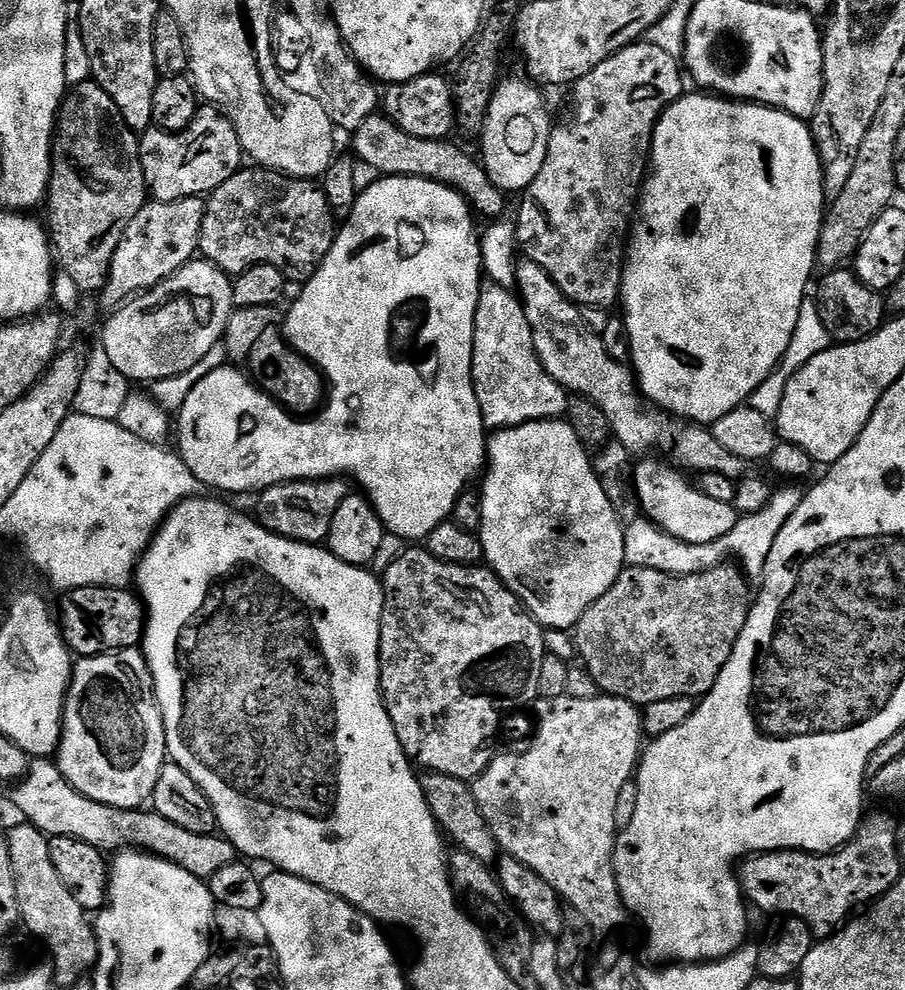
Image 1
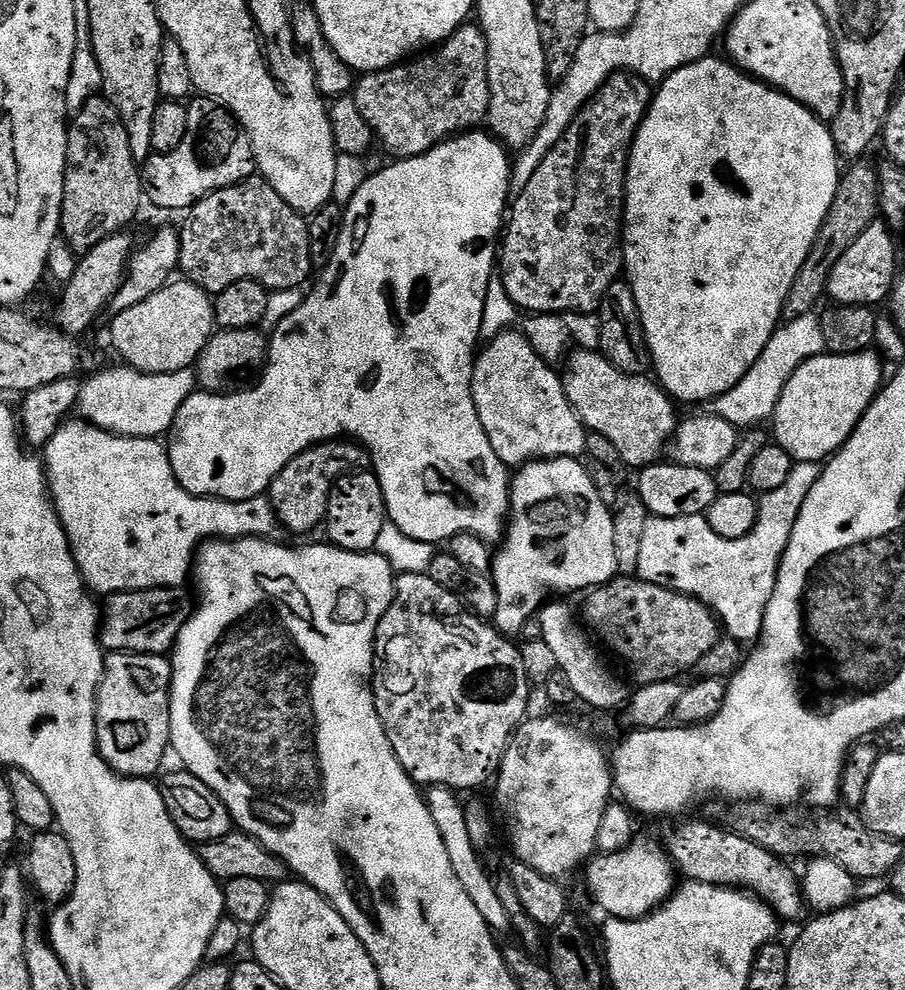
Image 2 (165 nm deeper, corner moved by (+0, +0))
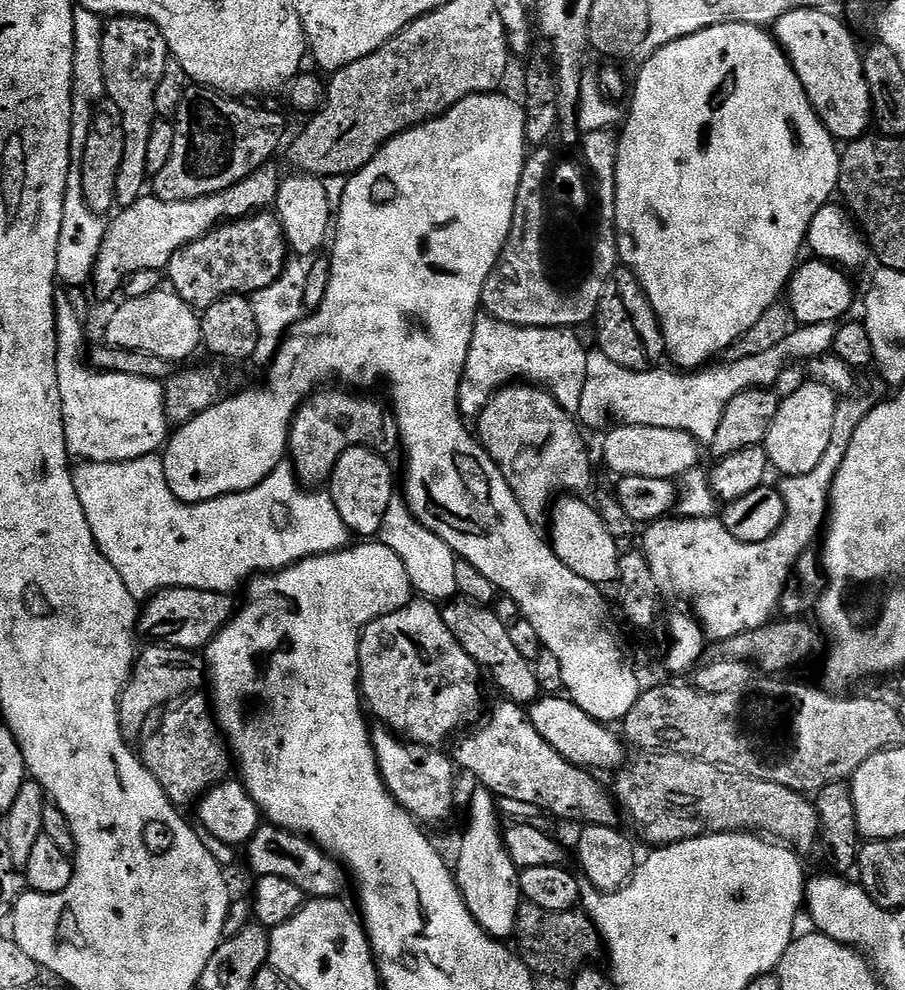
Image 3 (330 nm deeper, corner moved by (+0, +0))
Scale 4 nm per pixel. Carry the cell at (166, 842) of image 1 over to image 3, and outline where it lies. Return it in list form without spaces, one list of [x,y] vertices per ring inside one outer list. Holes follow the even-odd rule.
[[[265,823],[253,834],[246,845],[248,864],[257,877],[286,878],[304,891],[305,897],[331,900],[341,895],[346,869],[339,860],[328,855],[320,845],[301,836],[299,832],[288,832],[274,824]]]

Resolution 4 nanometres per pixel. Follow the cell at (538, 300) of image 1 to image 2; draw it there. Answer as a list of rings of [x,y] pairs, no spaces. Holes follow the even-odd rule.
[[[569,351],[562,364],[564,393],[589,433],[602,435],[618,450],[629,469],[657,463],[671,445],[678,427],[677,405],[655,379],[622,374],[600,351]]]

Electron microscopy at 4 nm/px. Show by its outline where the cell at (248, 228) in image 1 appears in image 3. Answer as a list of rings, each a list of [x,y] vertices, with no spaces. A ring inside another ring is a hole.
[[[265,210],[243,220],[225,222],[213,228],[202,238],[179,248],[170,258],[166,280],[171,291],[190,307],[203,310],[214,306],[227,296],[260,292],[270,286],[289,267],[290,249],[280,220],[271,211]]]

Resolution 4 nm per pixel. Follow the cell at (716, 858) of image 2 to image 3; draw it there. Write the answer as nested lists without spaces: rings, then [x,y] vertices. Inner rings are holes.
[[[503,703],[493,710],[488,721],[483,721],[484,728],[477,727],[465,735],[469,736],[454,751],[455,763],[463,771],[465,768],[470,775],[477,776],[479,783],[501,801],[533,804],[564,820],[584,819],[585,825],[617,827],[618,801],[615,795],[609,789],[607,792],[589,769],[562,758],[562,754],[538,734],[531,715],[521,705]]]

